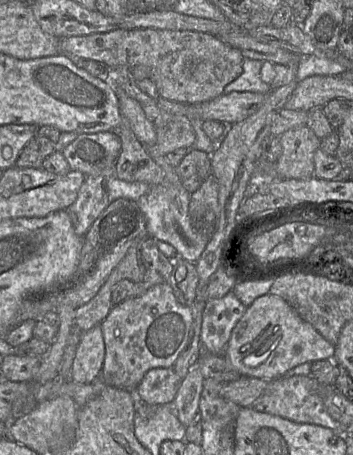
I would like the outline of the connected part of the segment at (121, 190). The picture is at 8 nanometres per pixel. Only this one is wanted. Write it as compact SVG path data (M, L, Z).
M165 156L154 157L154 160L165 173L162 183L153 185L145 182L127 182L113 177L107 187L109 203L119 198L136 202L145 217L148 236L172 245L180 258L194 263L199 260L210 239L196 232L191 224L190 193L181 184L176 168L168 163Z

